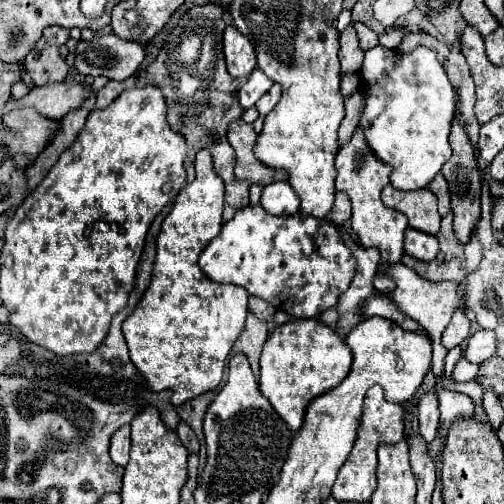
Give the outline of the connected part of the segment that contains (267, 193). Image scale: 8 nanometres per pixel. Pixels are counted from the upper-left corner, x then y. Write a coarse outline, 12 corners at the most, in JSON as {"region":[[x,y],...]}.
{"region":[[286,181],[264,187],[260,205],[276,217],[298,211],[300,199]]}

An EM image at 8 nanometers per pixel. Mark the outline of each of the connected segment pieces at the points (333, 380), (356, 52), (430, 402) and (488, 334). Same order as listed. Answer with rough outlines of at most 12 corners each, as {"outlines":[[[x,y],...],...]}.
{"outlines":[[[318,319],[278,325],[260,355],[260,393],[298,431],[308,403],[352,365]],[[354,27],[340,33],[342,73],[362,67],[364,51],[358,45]],[[426,391],[418,401],[420,435],[432,443],[438,429],[438,393]],[[496,333],[470,335],[464,357],[482,363],[496,353]]]}

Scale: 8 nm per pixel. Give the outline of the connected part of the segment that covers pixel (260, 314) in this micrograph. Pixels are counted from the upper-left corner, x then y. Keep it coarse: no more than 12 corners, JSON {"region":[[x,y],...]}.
{"region":[[250,297],[248,309],[262,321],[272,319],[276,307]]}

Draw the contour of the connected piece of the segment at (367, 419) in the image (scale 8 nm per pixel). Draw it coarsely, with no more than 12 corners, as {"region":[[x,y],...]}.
{"region":[[367,391],[358,435],[332,497],[370,501],[378,447],[398,443],[406,407]]}

